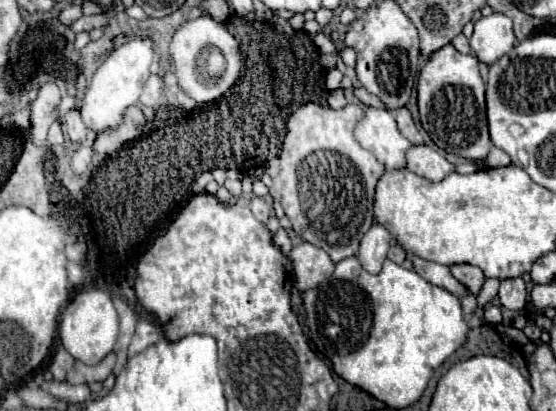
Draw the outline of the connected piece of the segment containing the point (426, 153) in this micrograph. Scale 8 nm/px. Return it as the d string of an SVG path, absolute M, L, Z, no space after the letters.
M412 146L410 152L406 152L406 168L432 182L440 182L444 176L454 172L454 166L428 146Z

